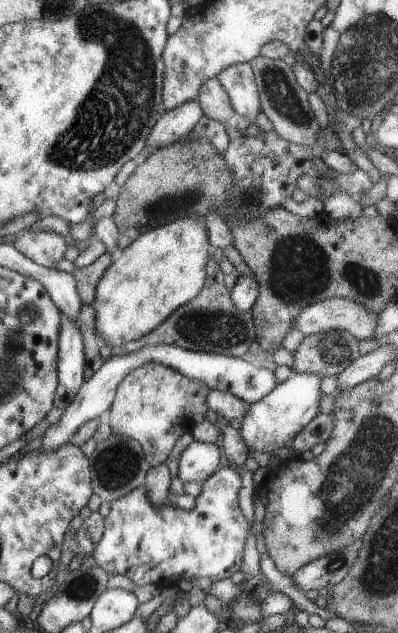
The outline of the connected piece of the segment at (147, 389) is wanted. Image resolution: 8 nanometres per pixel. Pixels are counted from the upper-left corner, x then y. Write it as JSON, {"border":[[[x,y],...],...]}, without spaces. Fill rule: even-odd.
{"border":[[[144,363],[130,370],[116,386],[114,399],[108,407],[110,431],[138,441],[142,446],[146,463],[149,467],[154,467],[165,461],[178,437],[190,432],[194,425],[204,420],[204,413],[207,410],[205,397],[210,390],[200,381],[188,379],[162,364]]]}

